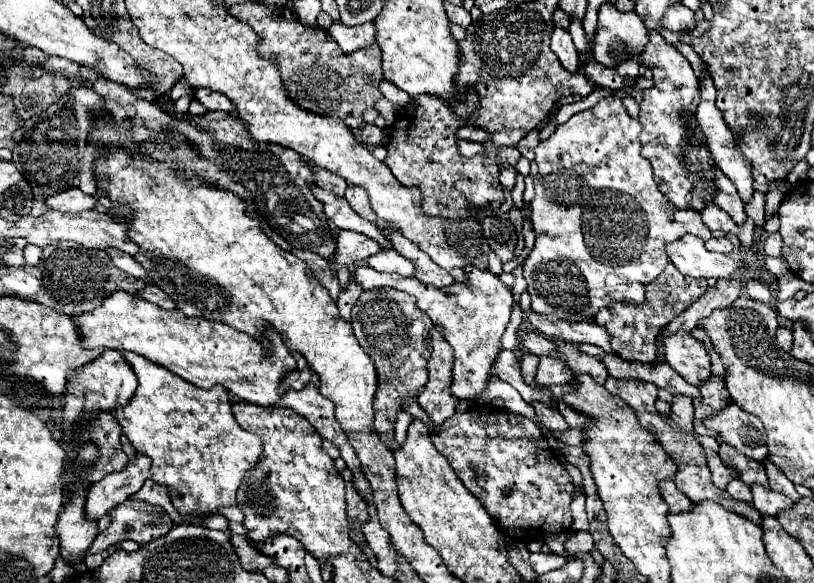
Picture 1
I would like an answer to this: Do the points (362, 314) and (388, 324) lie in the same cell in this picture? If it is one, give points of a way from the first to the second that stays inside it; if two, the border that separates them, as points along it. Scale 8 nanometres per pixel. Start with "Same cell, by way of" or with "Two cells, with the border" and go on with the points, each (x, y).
Same cell, by way of (368, 324)

